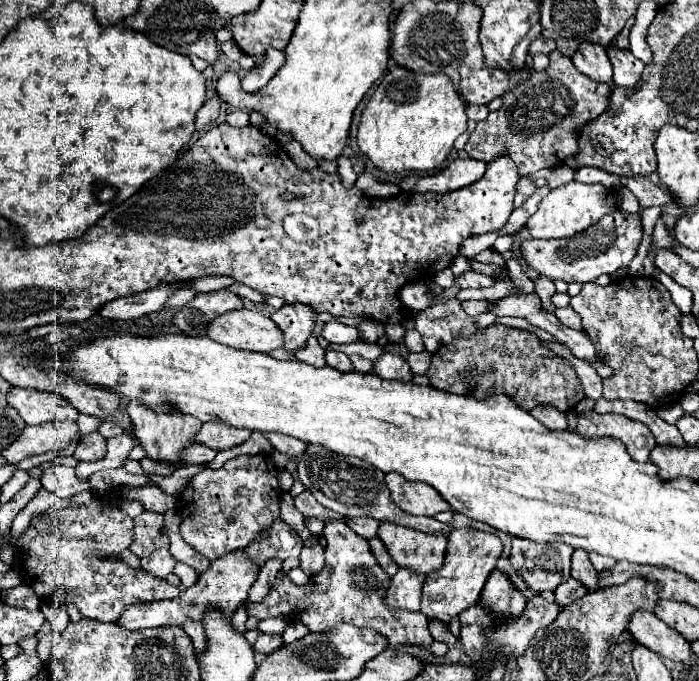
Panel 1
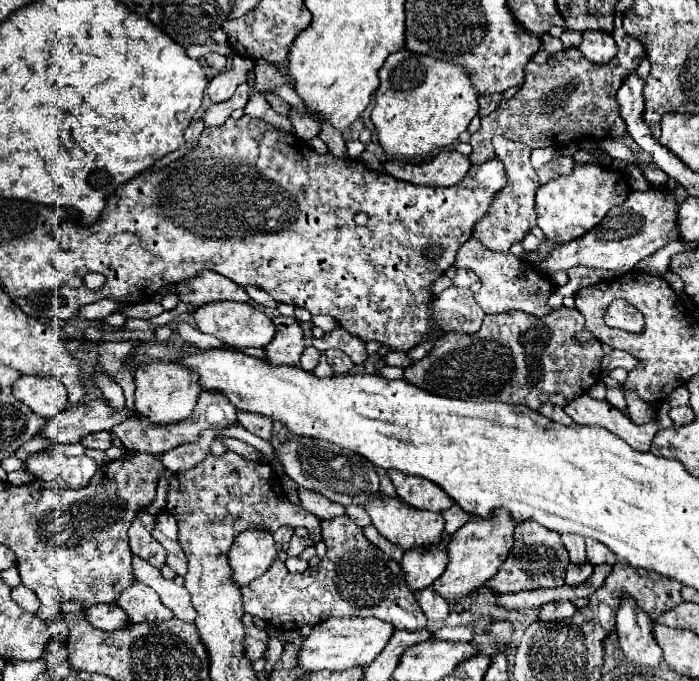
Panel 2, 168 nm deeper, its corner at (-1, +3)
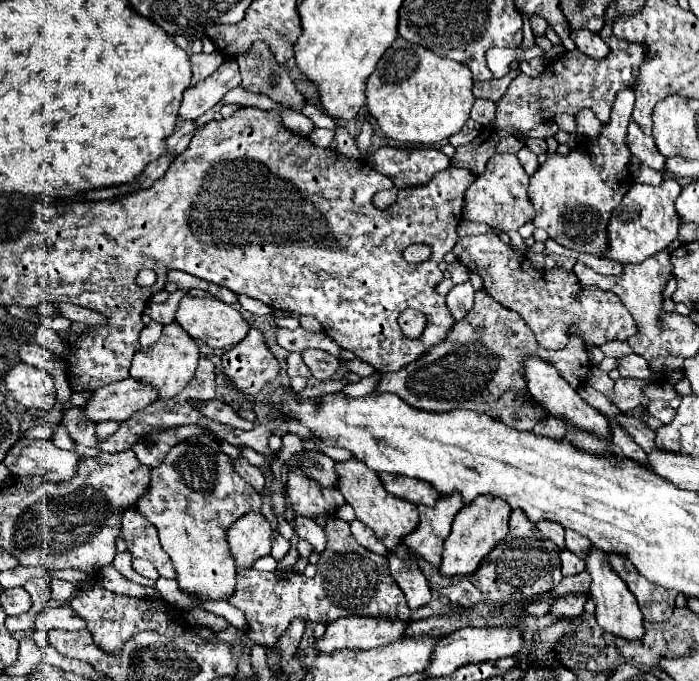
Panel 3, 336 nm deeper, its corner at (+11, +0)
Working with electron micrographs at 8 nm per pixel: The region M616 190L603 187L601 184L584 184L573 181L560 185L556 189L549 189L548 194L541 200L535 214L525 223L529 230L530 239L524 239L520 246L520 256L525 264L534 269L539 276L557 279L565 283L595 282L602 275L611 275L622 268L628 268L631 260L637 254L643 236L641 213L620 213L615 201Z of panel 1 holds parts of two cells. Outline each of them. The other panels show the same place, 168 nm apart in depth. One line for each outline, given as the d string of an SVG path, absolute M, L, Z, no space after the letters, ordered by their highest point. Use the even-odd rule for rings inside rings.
M573 181L549 189L548 194L541 200L535 214L525 223L531 238L557 239L574 237L598 223L601 217L617 210L615 201L616 190L603 187L601 184L584 184Z
M619 210L601 217L589 229L569 238L524 239L520 246L520 256L525 264L534 269L539 276L557 279L565 283L595 282L602 275L611 275L622 268L628 268L637 254L643 236L641 213L620 213Z

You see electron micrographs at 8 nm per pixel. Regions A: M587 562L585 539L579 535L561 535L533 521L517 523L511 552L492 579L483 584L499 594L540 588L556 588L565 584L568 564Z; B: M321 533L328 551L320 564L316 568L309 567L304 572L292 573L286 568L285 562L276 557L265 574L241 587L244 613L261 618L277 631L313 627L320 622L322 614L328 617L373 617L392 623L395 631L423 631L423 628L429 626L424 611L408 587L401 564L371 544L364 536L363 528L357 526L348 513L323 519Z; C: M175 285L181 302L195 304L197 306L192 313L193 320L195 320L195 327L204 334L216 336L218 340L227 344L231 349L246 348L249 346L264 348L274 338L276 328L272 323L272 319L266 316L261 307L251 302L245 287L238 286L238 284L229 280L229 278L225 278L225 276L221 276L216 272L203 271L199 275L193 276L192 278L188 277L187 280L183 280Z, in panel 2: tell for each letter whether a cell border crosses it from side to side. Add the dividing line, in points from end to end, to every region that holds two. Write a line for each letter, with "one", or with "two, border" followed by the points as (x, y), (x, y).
A: two, border (561, 535), (561, 541), (571, 562)
B: one
C: two, border (250, 302), (222, 299), (197, 306)

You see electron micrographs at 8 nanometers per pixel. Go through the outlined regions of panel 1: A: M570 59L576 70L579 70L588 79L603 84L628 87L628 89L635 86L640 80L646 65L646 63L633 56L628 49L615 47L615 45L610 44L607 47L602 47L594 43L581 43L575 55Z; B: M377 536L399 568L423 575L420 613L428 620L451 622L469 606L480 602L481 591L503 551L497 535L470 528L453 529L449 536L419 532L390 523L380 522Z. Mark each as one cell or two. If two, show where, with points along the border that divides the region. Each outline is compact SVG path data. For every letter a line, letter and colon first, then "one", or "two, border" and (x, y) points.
A: two, border (606, 47), (606, 53), (612, 67), (612, 83)
B: two, border (448, 536), (442, 564), (438, 569), (424, 576)

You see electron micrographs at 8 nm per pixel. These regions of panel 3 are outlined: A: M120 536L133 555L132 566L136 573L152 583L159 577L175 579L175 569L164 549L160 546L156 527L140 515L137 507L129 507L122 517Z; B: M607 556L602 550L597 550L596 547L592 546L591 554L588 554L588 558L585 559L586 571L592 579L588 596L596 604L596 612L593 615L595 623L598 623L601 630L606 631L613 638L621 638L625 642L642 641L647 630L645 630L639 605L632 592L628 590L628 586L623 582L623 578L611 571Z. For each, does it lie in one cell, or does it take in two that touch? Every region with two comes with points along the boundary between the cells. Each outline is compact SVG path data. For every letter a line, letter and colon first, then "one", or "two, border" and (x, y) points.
A: two, border (133, 558), (139, 557), (148, 560), (160, 576)
B: one

